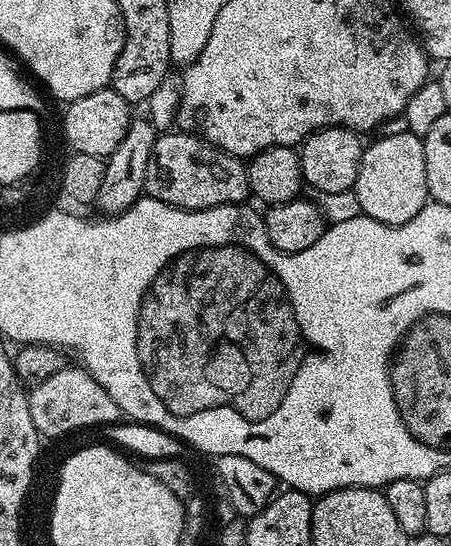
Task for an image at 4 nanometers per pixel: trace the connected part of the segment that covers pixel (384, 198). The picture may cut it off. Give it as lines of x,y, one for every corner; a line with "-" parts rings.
399,129
395,135
386,135
383,139
378,139
371,147
369,144
363,150
360,169
352,191
353,194
358,194
358,203
362,206
359,207
361,214
388,225
404,225
404,221
412,221
412,217
416,217
416,213
420,213
422,206
428,202
422,136
414,135
405,129

